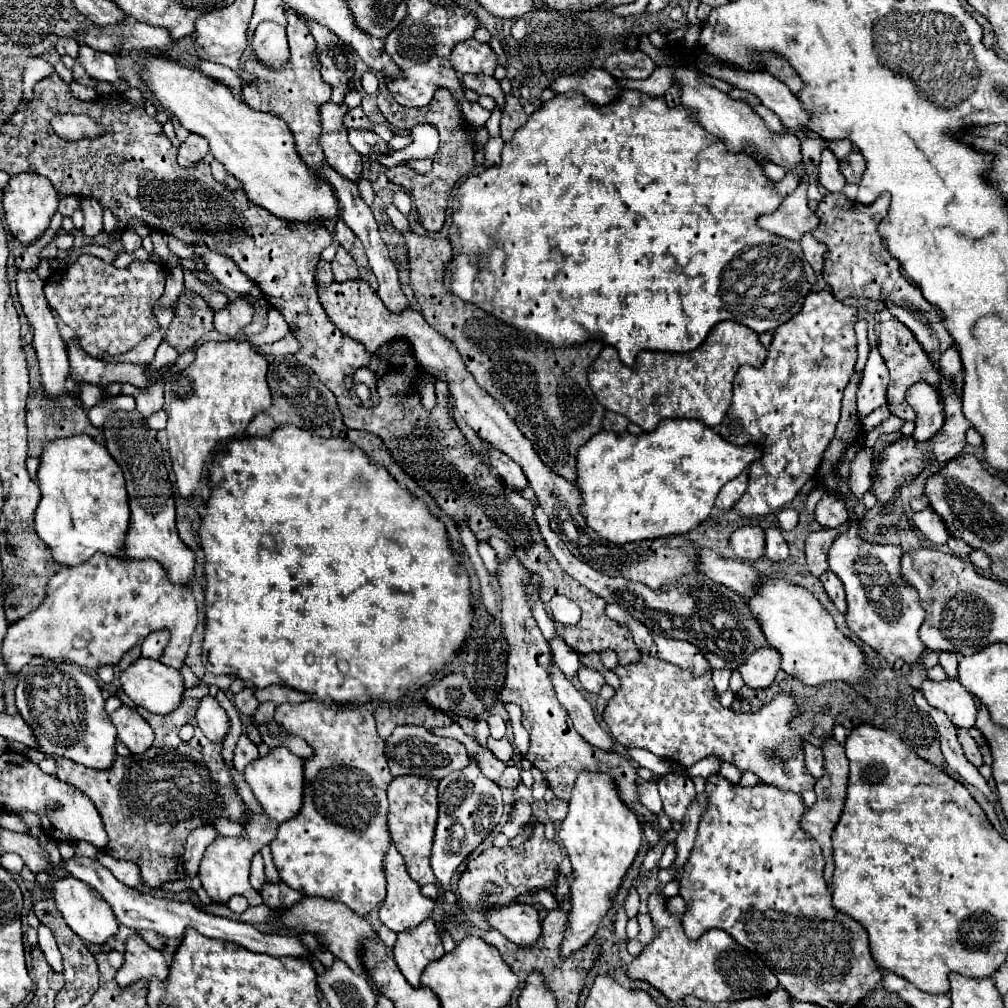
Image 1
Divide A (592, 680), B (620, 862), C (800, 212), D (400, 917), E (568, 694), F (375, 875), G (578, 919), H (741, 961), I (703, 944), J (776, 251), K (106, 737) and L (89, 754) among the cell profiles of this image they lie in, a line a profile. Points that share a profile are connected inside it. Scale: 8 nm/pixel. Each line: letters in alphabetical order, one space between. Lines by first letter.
A
B G
C
D
E
F
H I
J
K L

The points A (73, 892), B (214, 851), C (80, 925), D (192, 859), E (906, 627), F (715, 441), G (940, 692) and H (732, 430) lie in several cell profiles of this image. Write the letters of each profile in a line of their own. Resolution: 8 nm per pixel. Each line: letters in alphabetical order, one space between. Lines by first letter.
A C
B
D
E
F
G
H

